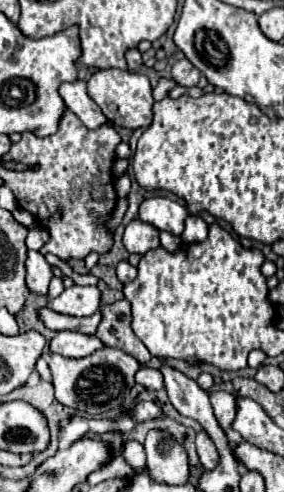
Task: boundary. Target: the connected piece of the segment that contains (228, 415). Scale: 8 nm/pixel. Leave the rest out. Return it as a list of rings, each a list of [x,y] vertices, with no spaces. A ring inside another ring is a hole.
[[[210,391],[210,403],[214,409],[214,415],[218,419],[218,423],[222,425],[224,431],[228,431],[234,423],[236,411],[238,411],[238,403],[236,403],[236,395],[228,393],[228,391]]]

